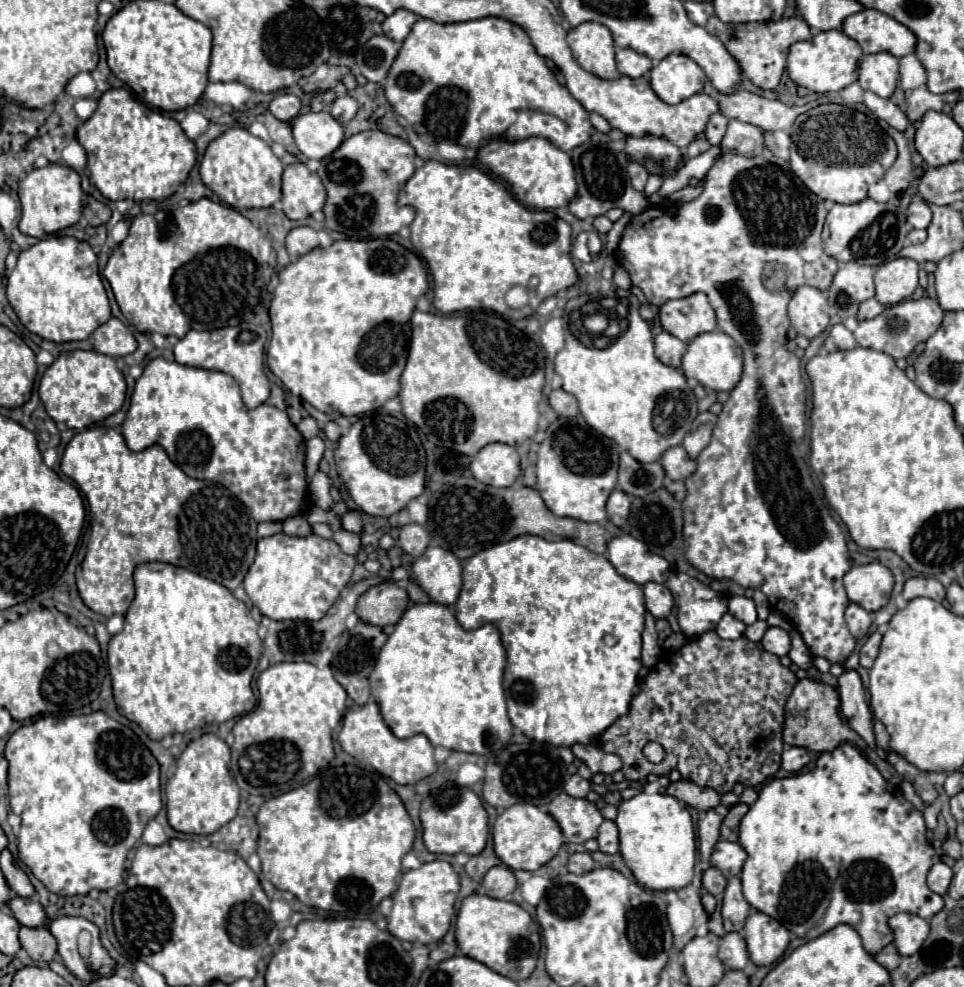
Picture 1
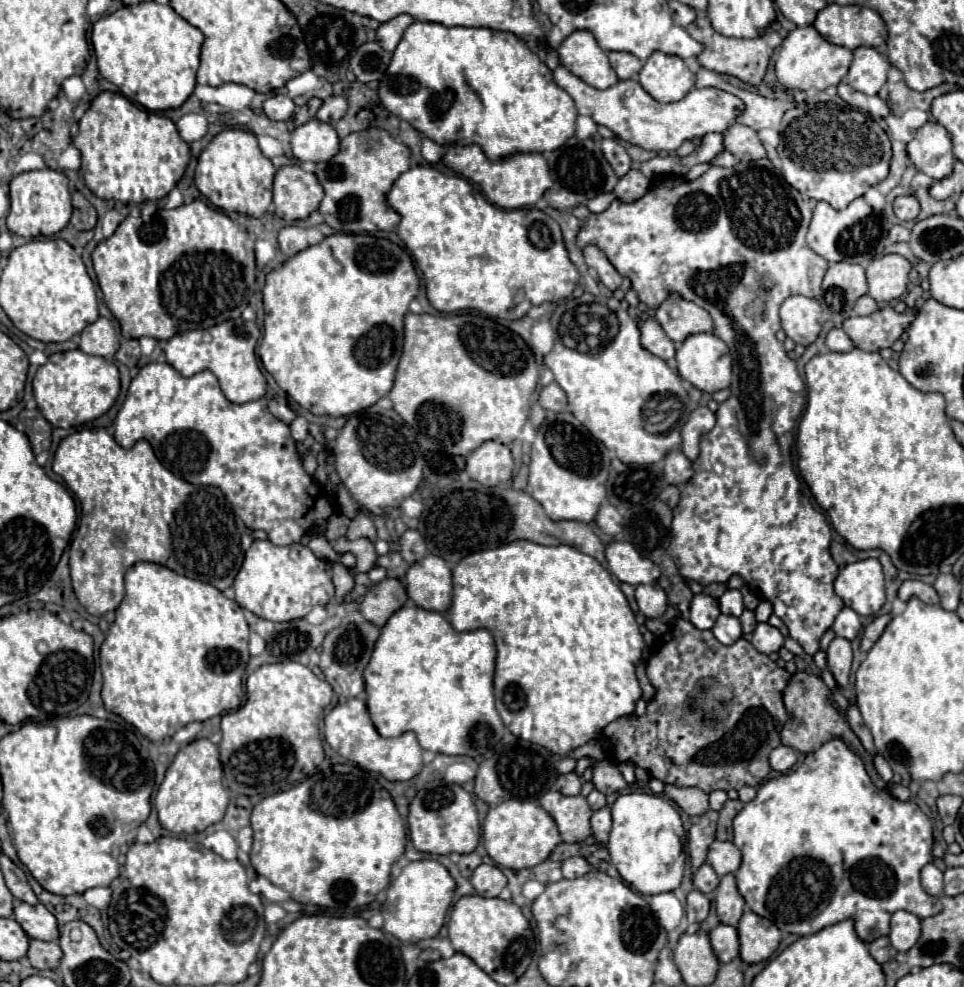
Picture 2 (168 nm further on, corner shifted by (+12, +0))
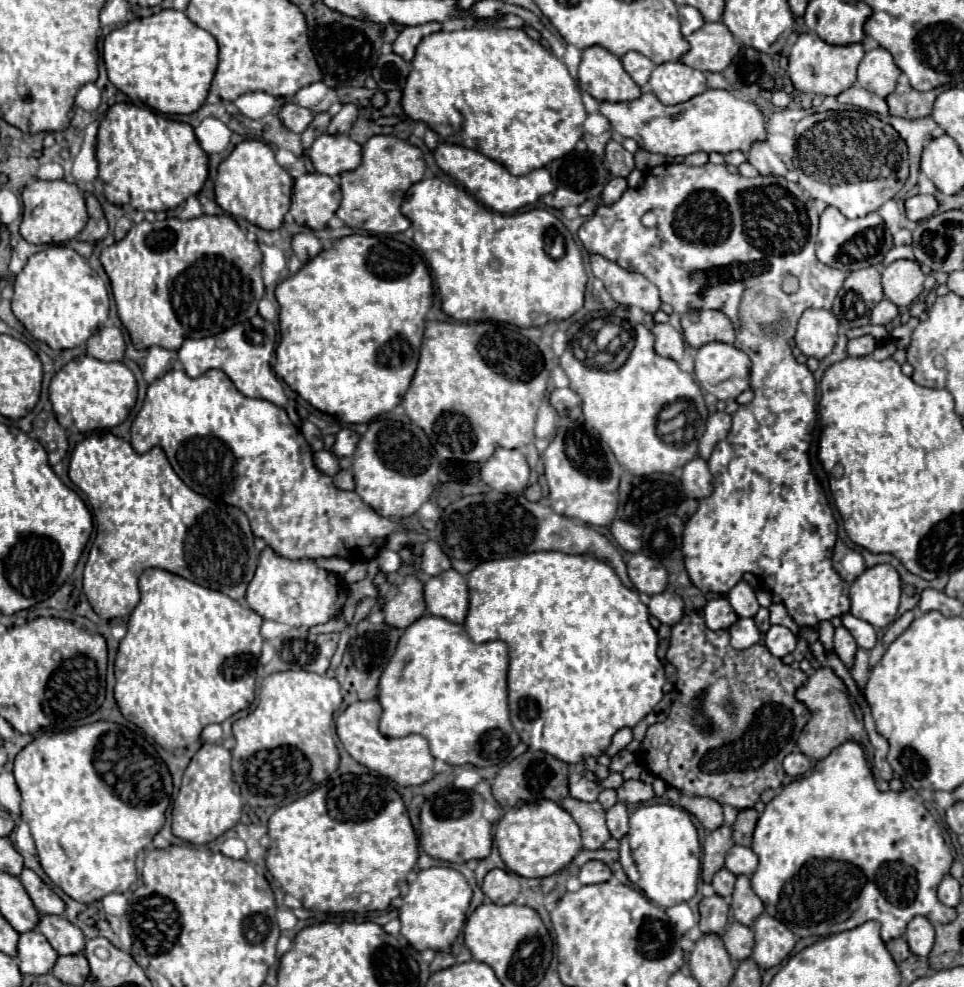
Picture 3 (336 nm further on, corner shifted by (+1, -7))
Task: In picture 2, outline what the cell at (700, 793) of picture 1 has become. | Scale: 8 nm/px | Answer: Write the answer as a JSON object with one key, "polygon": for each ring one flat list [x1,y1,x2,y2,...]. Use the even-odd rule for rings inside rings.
{"polygon":[[665,785,663,791,671,801,675,801,689,817,703,815,709,809,709,795,705,791,699,791,697,787,675,787,675,785]]}

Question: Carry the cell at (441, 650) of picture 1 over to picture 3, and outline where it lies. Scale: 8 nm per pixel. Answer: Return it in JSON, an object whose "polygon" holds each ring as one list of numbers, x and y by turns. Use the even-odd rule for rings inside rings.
{"polygon":[[430,614,422,616,404,630,394,656,380,676,378,702,384,710,380,720,380,732,388,738,420,734,430,742,432,756,448,764,472,764,480,768,502,764,508,758,510,750,520,742,508,716,506,672,508,646,504,642,494,640,476,644,466,634,464,626]]}

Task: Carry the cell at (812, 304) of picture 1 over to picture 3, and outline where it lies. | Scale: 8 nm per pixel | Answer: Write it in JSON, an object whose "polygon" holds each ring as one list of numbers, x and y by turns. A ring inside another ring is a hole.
{"polygon":[[806,310,796,328,796,346,804,356,822,360,834,348,838,338,838,320,828,310]]}

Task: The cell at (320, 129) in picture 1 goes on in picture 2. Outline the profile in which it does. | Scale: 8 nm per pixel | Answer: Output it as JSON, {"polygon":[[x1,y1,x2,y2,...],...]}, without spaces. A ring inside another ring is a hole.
{"polygon":[[311,119,309,123,293,129,291,147,293,147,293,155,299,161,323,163,337,155,339,137,333,125]]}

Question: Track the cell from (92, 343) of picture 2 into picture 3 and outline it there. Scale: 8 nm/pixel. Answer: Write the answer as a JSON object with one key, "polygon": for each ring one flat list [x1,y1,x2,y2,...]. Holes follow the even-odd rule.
{"polygon":[[106,326,106,328,98,330,98,332,86,342,86,348,88,348,88,356,92,356,92,358,96,358,96,360,116,362,116,360,122,360,122,358,124,358,126,344,124,344,124,338,122,338,120,328,116,328,116,326]]}

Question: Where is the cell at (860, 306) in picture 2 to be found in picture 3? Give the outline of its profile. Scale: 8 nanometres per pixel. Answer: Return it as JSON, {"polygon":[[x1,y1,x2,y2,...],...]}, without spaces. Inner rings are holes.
{"polygon":[[880,300,872,314,870,314,870,324,888,324,898,316,898,306,894,306,890,300]]}

